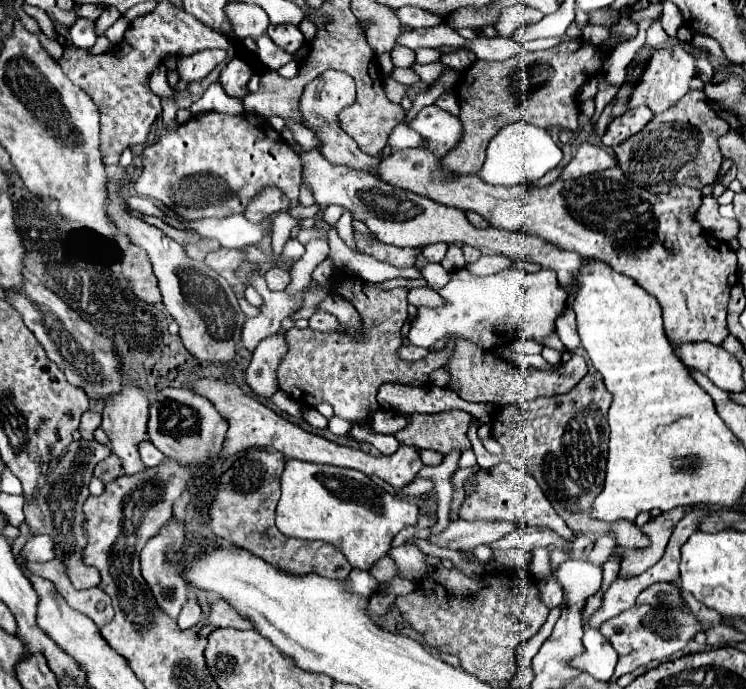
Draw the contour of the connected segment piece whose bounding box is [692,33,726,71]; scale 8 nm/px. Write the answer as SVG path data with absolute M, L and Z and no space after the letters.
M694 33L692 36L692 42L695 46L699 46L699 48L707 50L710 56L715 57L715 59L709 59L713 66L713 70L716 71L726 60L726 56L724 55L722 48L715 39L707 35Z

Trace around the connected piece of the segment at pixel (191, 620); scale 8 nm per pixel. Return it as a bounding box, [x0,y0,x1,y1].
[177,598,203,628]

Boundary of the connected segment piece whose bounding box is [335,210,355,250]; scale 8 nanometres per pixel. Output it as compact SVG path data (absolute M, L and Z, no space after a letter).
M343 212L343 216L339 218L339 222L337 222L337 232L339 232L339 236L349 244L349 248L353 250L353 240L349 240L349 238L353 238L353 214L351 212Z

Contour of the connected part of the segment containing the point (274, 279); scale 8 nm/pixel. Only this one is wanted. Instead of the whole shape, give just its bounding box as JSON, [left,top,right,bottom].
[265,266,291,292]

